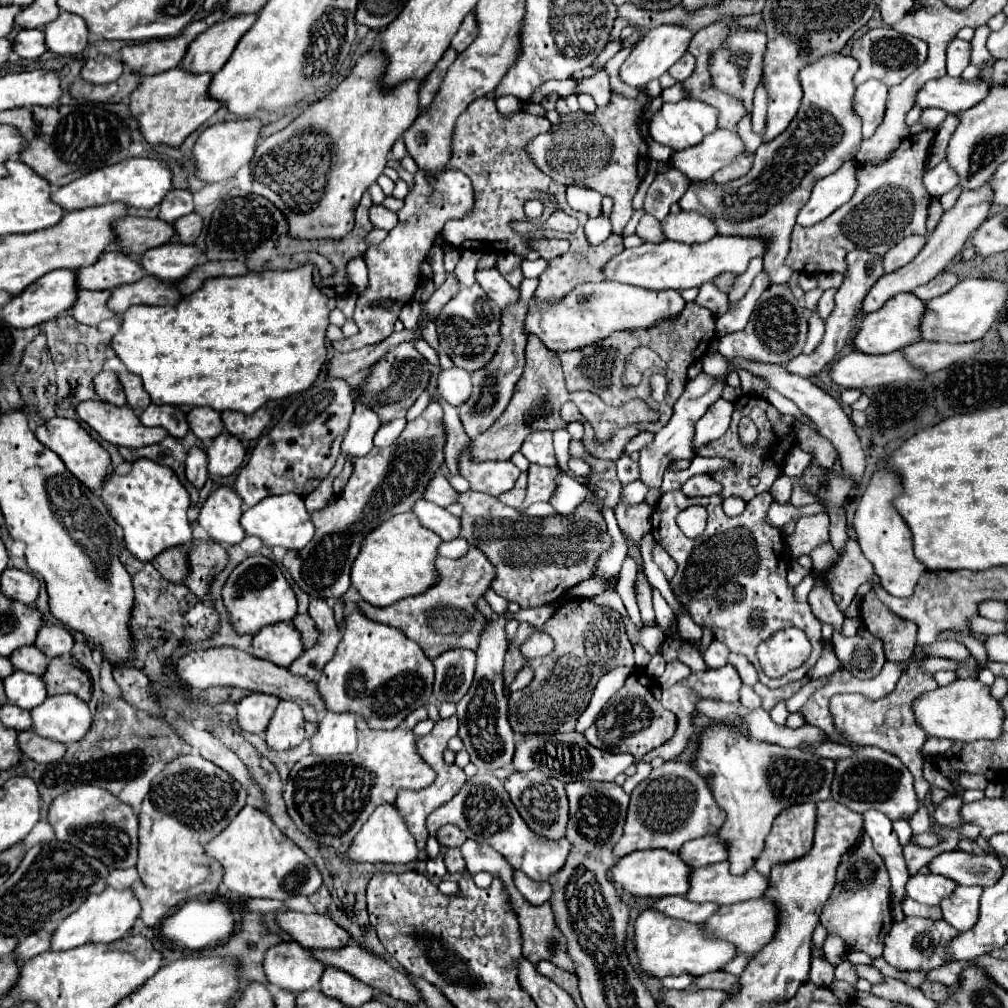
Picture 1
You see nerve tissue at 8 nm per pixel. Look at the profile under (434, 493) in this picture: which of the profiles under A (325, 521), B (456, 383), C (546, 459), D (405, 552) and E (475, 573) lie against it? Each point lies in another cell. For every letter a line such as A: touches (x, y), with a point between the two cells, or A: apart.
A: touches (428, 482)
B: apart
C: apart
D: apart
E: apart

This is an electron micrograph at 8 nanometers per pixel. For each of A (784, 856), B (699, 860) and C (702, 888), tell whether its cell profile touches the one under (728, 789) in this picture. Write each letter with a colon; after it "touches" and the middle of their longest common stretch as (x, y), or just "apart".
A: touches (772, 824)
B: touches (724, 844)
C: touches (735, 873)

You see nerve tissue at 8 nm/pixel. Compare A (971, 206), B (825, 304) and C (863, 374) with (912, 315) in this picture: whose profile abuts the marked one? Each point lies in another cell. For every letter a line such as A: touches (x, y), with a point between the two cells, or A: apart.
A: touches (885, 302)
B: apart
C: touches (875, 354)

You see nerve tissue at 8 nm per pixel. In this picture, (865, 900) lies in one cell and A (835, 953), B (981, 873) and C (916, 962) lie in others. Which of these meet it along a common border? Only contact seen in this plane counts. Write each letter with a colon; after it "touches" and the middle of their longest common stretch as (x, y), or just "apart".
A: touches (840, 939)
B: apart
C: touches (883, 939)

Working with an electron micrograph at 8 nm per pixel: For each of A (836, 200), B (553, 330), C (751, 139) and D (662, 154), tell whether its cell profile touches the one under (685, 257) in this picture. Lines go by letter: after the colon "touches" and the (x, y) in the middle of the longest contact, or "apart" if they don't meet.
A: apart
B: touches (642, 286)
C: apart
D: apart

